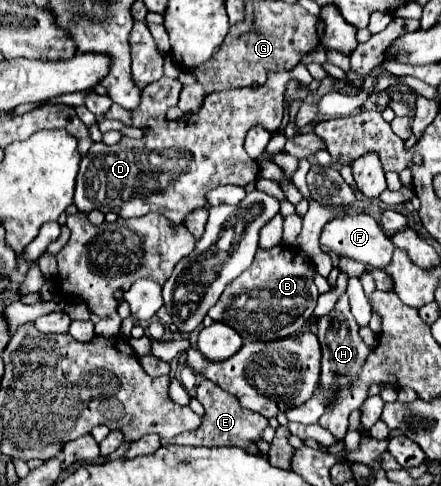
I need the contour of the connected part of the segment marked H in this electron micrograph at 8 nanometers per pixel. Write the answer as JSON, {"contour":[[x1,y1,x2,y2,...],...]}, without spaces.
{"contour":[[345,293,339,297,335,309,329,315,321,317,317,321,317,325,319,325,317,337,319,337,319,343,321,343,321,351,323,351,319,387,321,387,321,391,327,391,331,401,335,401,335,399,339,399,341,391,349,389,357,381,359,371,363,369,363,365,367,361,367,355,371,353,371,347,359,337,359,325,351,315,349,301,347,301]]}

